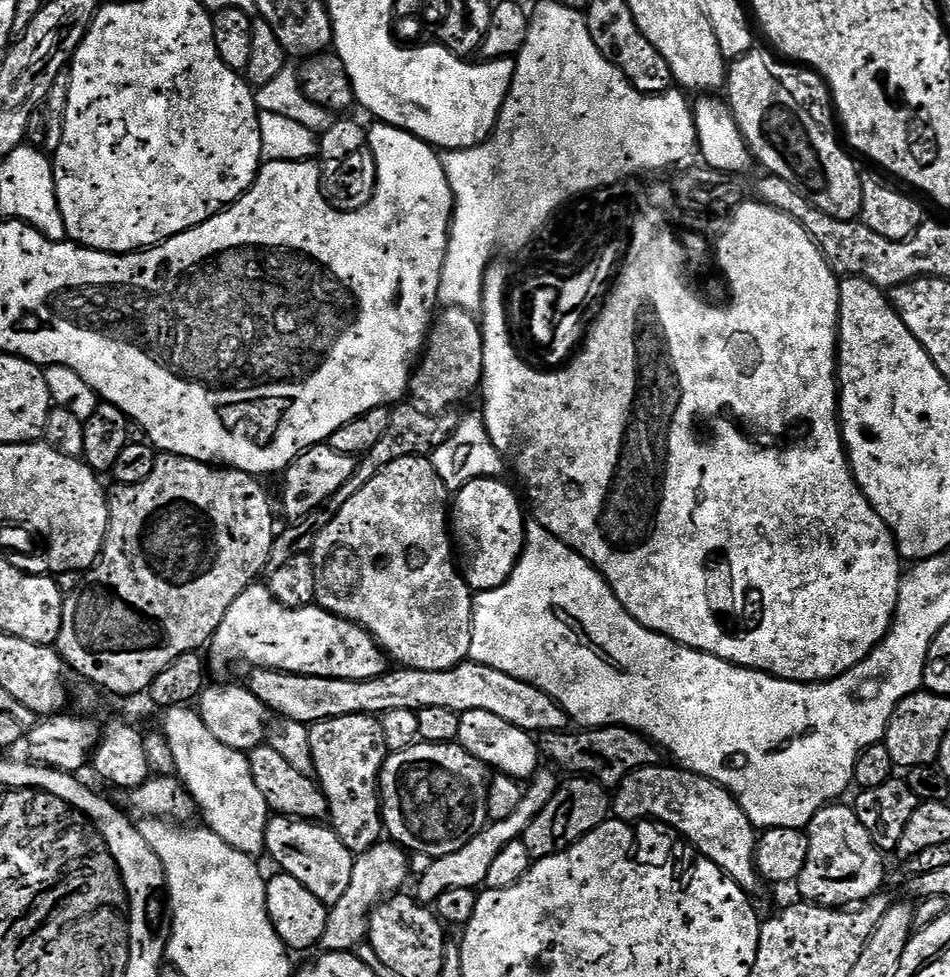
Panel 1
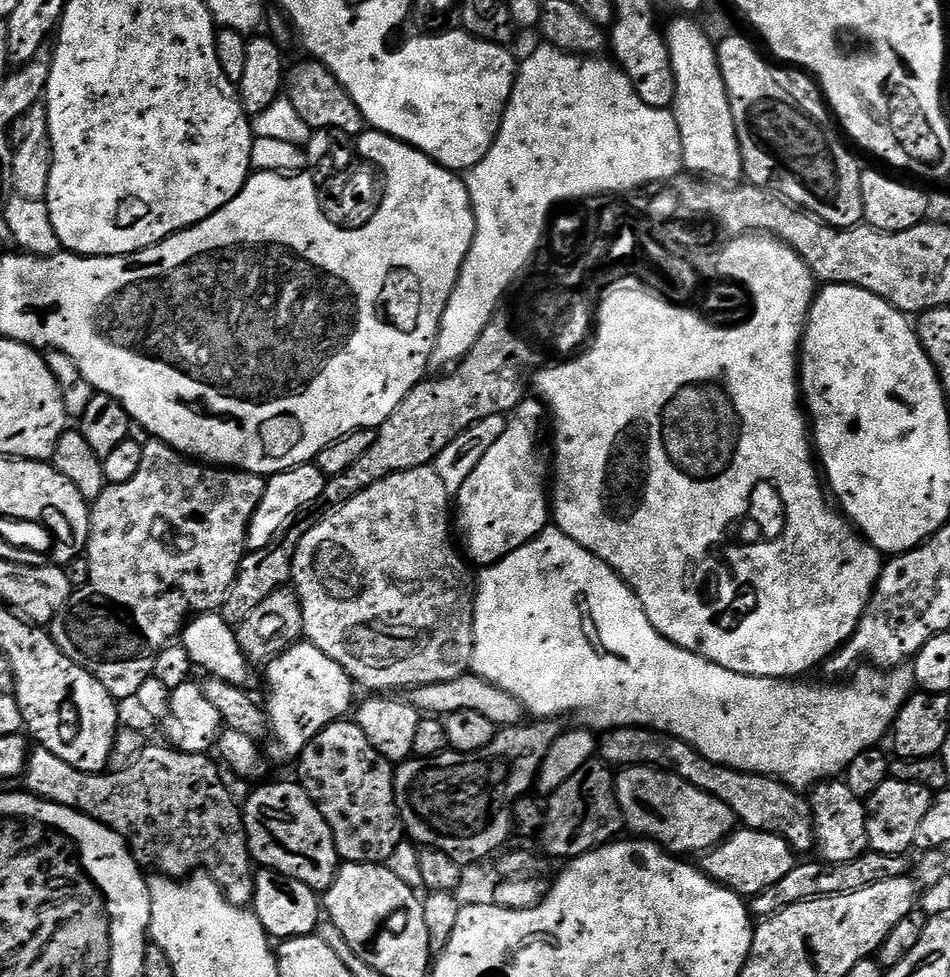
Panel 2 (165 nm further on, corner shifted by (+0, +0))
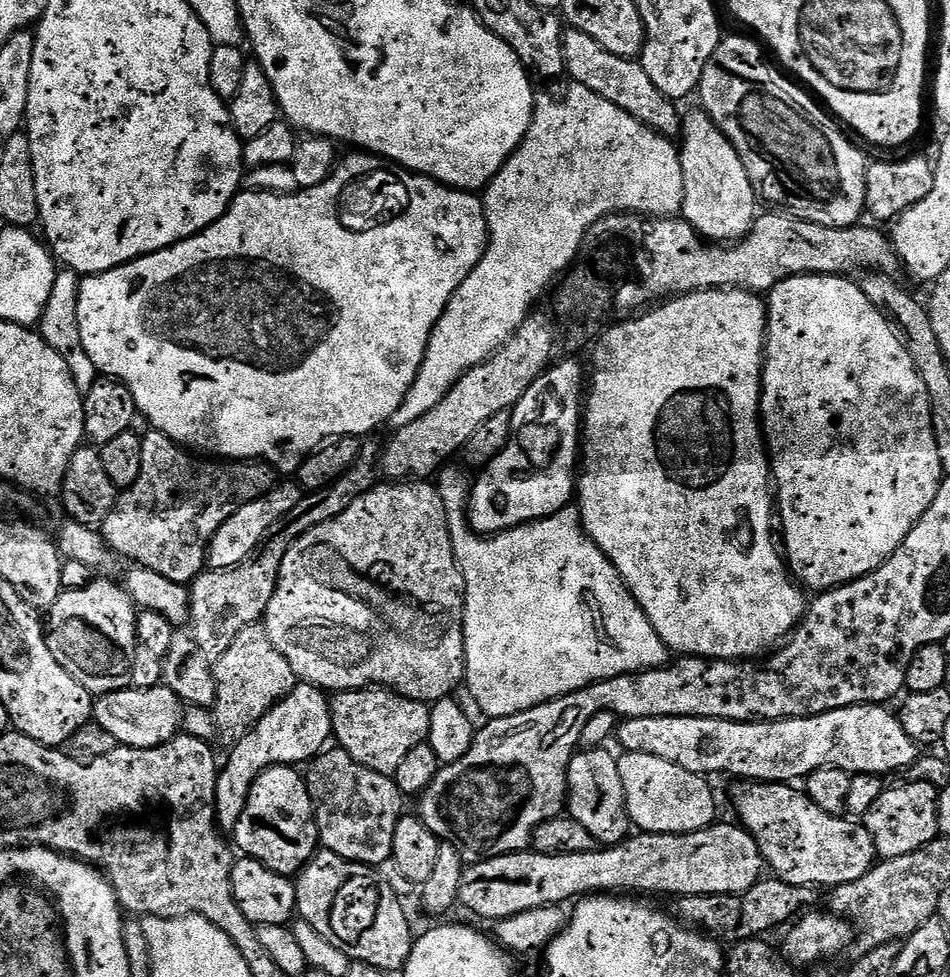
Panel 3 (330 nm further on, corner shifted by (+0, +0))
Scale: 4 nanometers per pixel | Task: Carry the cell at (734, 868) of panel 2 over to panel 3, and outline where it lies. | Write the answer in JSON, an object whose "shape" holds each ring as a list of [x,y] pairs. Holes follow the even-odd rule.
{"shape":[[[717,822],[703,828],[697,832],[687,832],[686,834],[658,834],[657,832],[640,832],[639,834],[629,835],[627,840],[620,844],[611,846],[598,846],[593,852],[579,852],[578,854],[542,854],[541,852],[533,852],[525,850],[523,852],[507,852],[505,856],[495,856],[489,860],[481,860],[479,864],[465,867],[464,877],[462,878],[462,886],[460,887],[461,905],[465,904],[470,911],[476,916],[481,916],[484,920],[495,922],[502,918],[510,918],[514,914],[522,914],[522,910],[536,910],[538,906],[564,906],[567,900],[575,901],[577,898],[591,896],[593,894],[644,894],[640,892],[649,892],[652,896],[668,896],[673,898],[681,896],[713,896],[714,894],[742,894],[746,890],[750,890],[750,886],[754,886],[765,875],[766,865],[764,863],[764,855],[758,846],[758,842],[754,842],[754,838],[747,830],[740,827],[739,823],[723,824]]]}

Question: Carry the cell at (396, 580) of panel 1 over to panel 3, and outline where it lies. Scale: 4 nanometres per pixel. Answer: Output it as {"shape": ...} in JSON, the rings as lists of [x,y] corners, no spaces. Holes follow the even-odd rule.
{"shape":[[[380,482],[376,487],[371,488],[366,494],[362,494],[362,498],[358,498],[358,502],[354,502],[354,506],[350,506],[350,510],[342,510],[342,514],[338,514],[338,518],[334,518],[330,522],[322,522],[322,526],[314,526],[306,534],[302,534],[302,538],[295,540],[290,546],[290,550],[286,554],[286,558],[282,558],[280,563],[280,581],[274,590],[274,598],[270,598],[270,606],[264,612],[263,625],[270,634],[270,642],[274,642],[274,646],[278,646],[278,652],[286,658],[286,662],[290,662],[290,666],[297,674],[297,677],[305,684],[313,684],[316,688],[322,688],[329,694],[338,692],[354,692],[357,688],[370,688],[379,686],[387,688],[394,692],[399,692],[401,696],[410,698],[411,700],[421,700],[423,704],[429,706],[436,703],[437,700],[446,700],[453,695],[452,692],[456,687],[463,685],[466,680],[464,667],[466,666],[466,642],[464,641],[464,575],[456,561],[454,554],[454,546],[450,538],[450,526],[448,525],[448,515],[446,514],[446,506],[444,499],[440,497],[439,487],[432,482]]]}

